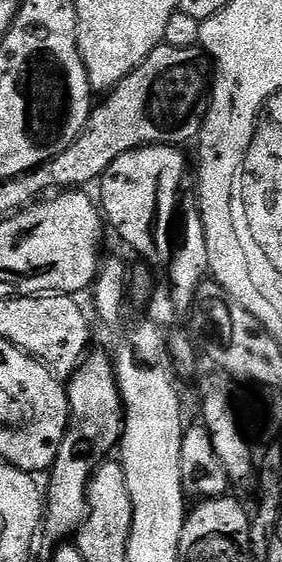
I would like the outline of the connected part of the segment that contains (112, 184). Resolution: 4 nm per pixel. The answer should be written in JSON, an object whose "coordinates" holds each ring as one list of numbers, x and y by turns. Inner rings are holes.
{"coordinates":[[142,145,140,149,117,155,97,182,98,204,106,224,119,232,119,237,139,257,144,257,152,270,166,270,173,252,173,226,180,208,179,192,187,173,184,150,174,145]]}

